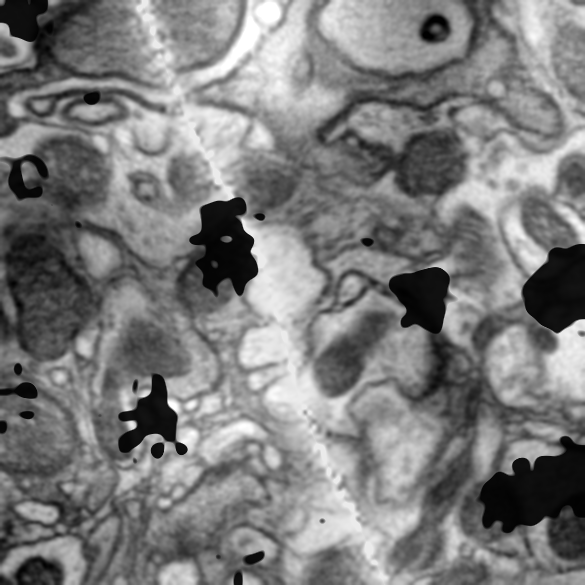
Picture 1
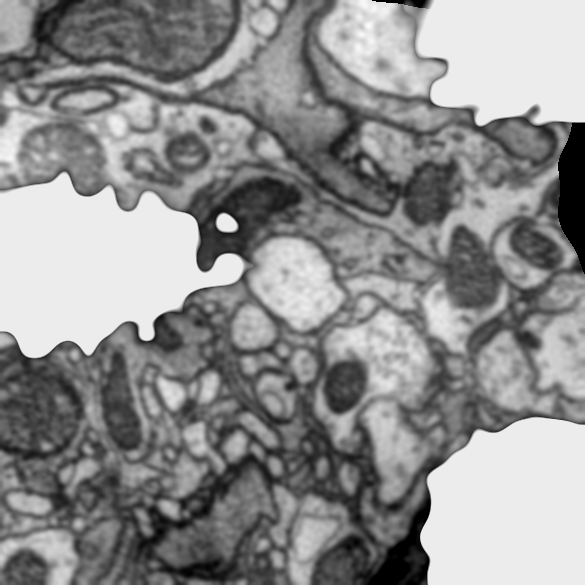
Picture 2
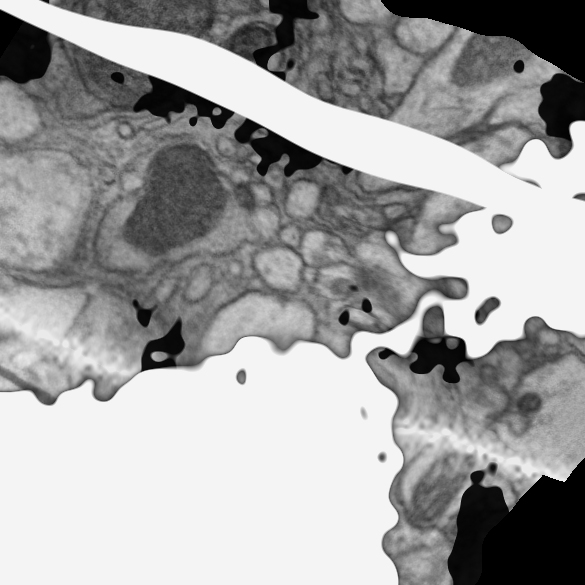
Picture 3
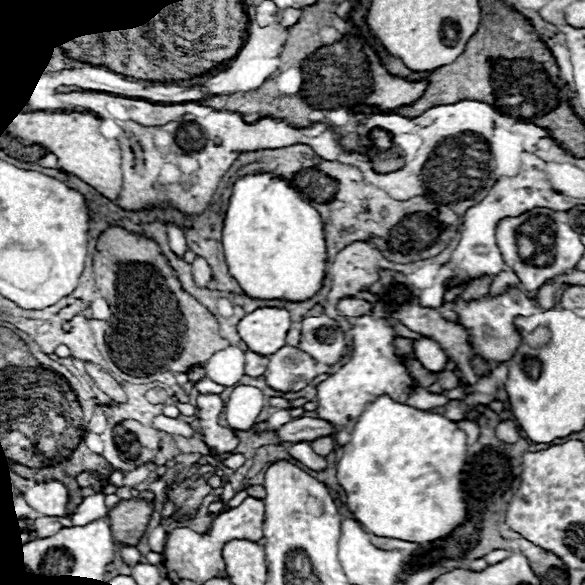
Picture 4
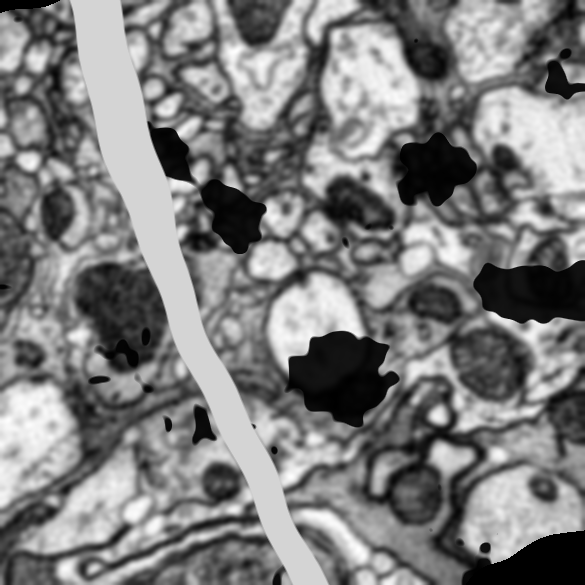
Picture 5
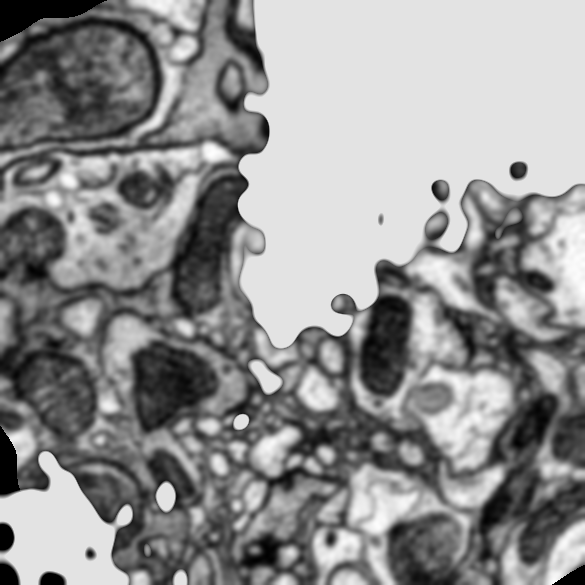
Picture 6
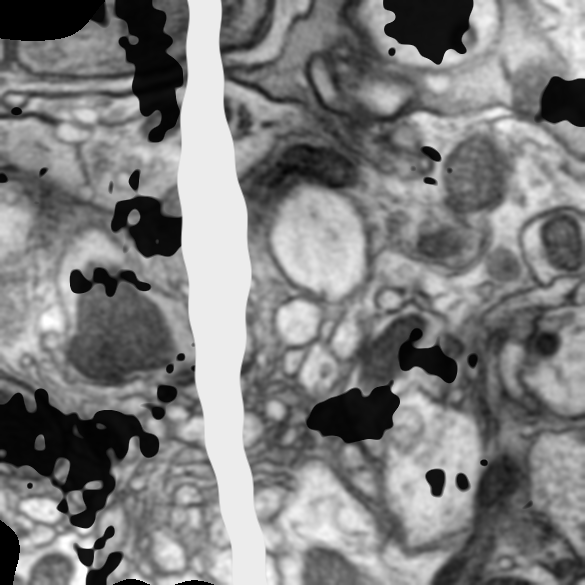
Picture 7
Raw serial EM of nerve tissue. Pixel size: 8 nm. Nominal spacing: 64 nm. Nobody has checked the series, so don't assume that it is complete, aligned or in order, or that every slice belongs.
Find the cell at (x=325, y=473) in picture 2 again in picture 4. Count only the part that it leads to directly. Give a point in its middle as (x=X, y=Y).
(x=324, y=445)

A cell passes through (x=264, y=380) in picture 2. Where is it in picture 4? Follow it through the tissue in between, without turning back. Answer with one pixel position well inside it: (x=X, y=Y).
(x=289, y=370)

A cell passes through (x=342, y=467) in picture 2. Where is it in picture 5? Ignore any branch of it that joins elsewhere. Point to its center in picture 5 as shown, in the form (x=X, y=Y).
(x=305, y=102)

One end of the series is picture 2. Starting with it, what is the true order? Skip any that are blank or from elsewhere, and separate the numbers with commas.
2, 1, 6, 7, 5, 3, 4

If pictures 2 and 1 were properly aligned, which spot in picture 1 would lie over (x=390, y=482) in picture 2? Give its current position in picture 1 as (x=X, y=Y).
(x=398, y=466)

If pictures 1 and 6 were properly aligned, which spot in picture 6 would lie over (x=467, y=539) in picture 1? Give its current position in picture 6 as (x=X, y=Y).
(x=561, y=469)

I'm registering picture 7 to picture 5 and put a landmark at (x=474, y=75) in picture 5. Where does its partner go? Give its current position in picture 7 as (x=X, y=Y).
(x=546, y=440)

